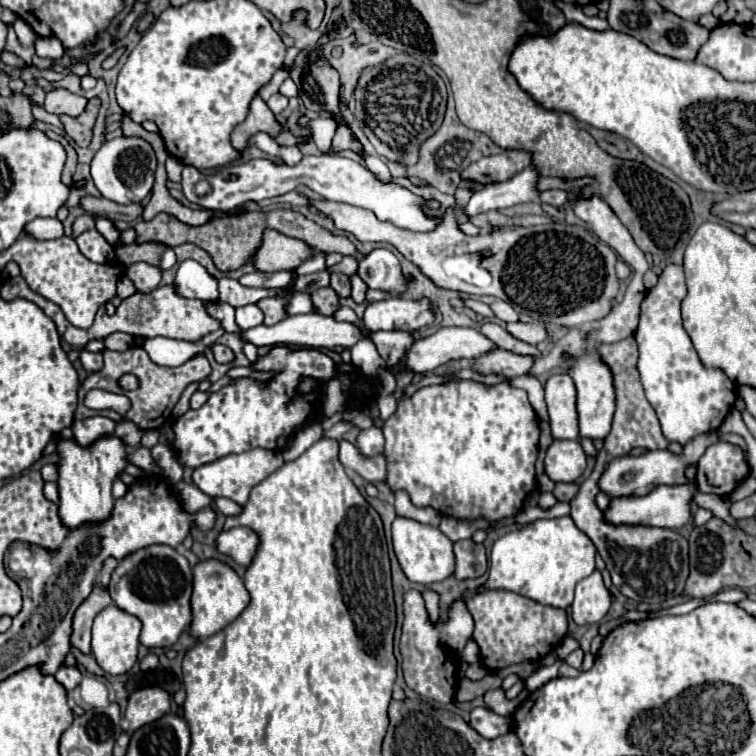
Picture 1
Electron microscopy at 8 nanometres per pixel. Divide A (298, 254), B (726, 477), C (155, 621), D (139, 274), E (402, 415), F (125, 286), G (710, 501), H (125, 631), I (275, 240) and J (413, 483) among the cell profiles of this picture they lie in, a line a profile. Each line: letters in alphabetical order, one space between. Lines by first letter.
A I
B
C
D
E J
F
G
H

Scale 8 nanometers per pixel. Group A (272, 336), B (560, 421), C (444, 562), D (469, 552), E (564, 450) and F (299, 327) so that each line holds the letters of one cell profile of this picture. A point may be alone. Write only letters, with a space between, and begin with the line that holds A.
A F
B
C
D
E

